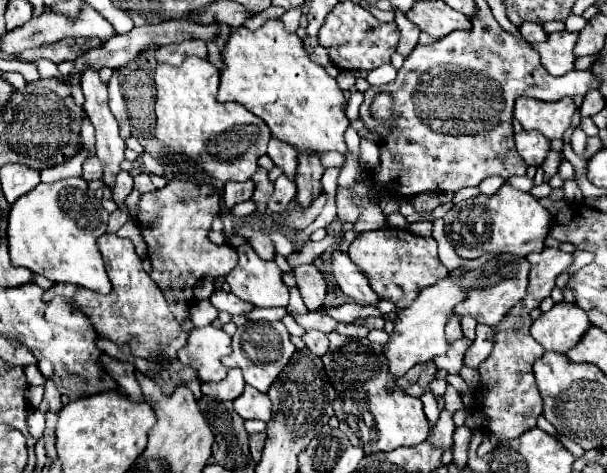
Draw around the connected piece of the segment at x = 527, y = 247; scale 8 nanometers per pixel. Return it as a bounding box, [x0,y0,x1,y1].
[445,185,553,259]

